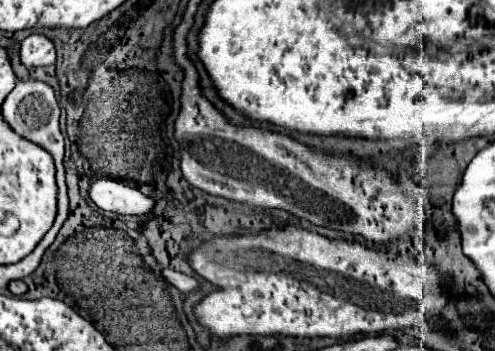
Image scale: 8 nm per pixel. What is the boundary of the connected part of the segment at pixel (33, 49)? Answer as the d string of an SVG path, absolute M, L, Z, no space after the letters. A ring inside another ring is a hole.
M30 35L22 41L22 45L20 45L20 63L26 69L48 67L48 65L54 65L54 61L56 61L54 45L44 35Z

